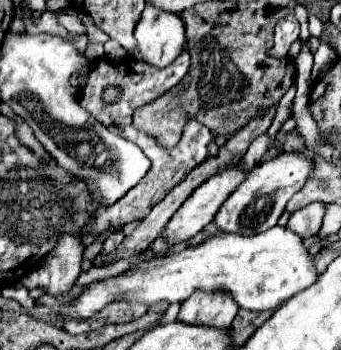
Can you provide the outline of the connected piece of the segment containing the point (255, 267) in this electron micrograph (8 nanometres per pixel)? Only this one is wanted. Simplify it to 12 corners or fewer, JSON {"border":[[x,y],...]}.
{"border":[[272,226],[214,236],[94,282],[88,318],[124,298],[184,302],[226,290],[244,310],[278,310],[318,272],[304,238]]}

